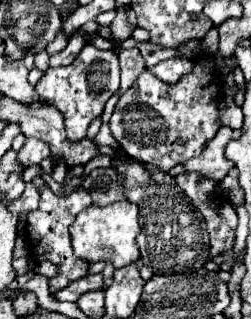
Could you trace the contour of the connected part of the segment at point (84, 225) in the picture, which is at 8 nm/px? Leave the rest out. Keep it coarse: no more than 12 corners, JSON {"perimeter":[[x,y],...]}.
{"perimeter":[[138,206],[84,208],[70,226],[86,262],[136,262]]}

